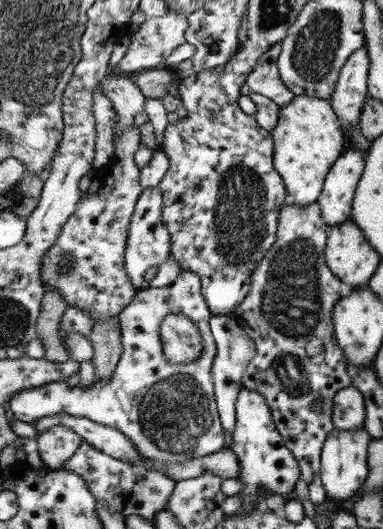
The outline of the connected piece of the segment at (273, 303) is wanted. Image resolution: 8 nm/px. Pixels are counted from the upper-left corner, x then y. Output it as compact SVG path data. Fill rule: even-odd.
M317 201L305 206L285 202L283 216L278 216L278 227L279 240L275 239L275 248L266 252L267 256L264 256L261 264L251 273L250 294L231 312L235 322L256 344L255 356L247 365L241 382L243 389L260 392L265 397L275 426L286 447L297 459L301 478L307 482L309 500L315 506L321 506L329 499L320 469L323 445L335 429L331 407L338 392L353 383L346 354L334 332L333 312L335 303L341 299L341 281L327 262L329 226L324 221ZM315 399L321 399L324 404L320 410L312 410Z

